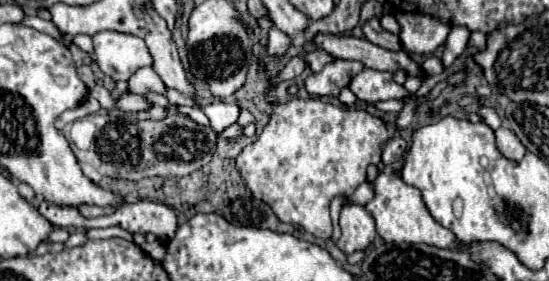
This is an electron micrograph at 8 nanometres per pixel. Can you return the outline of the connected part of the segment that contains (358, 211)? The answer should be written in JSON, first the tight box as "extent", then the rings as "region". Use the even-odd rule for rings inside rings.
{"extent":[336,204,376,254],"region":[[[348,204],[342,208],[340,228],[342,236],[336,242],[336,246],[346,254],[368,248],[376,238],[376,226],[372,216],[362,206],[356,204]]]}

